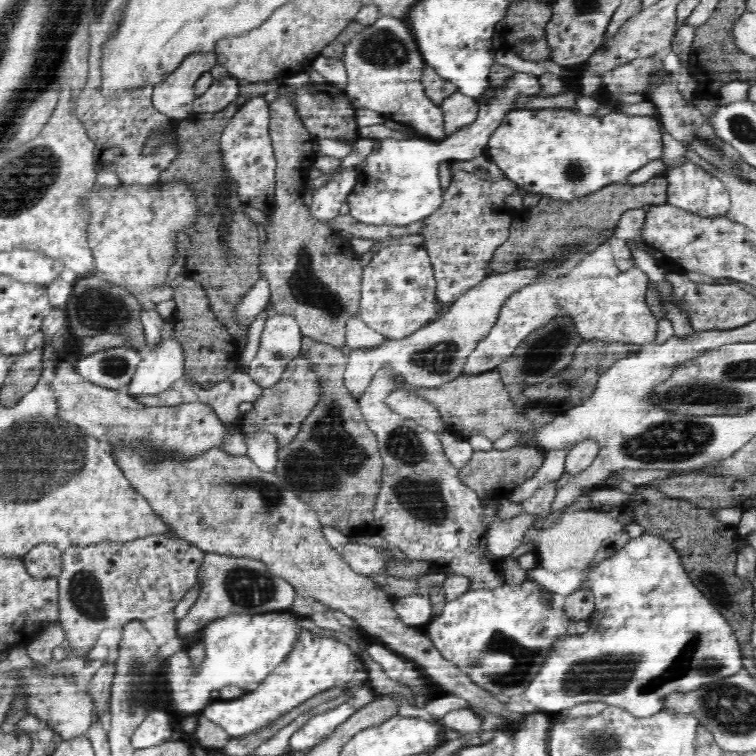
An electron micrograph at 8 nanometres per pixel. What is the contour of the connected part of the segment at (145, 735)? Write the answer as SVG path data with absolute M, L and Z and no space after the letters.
M150 710L132 734L131 745L135 749L150 748L150 746L158 746L158 744L166 742L173 732L168 716L170 714L164 710Z

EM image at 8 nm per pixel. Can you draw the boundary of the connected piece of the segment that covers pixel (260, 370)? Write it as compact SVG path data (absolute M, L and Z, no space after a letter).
M275 313L267 318L259 352L246 368L250 378L266 389L280 380L288 364L301 354L300 325L289 314Z

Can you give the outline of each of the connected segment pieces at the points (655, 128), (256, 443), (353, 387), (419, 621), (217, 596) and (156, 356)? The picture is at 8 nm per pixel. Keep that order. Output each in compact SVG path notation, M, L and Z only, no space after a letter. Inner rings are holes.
M512 109L487 142L483 155L501 168L505 178L517 184L526 194L540 194L554 199L570 200L592 194L604 186L626 181L626 178L650 161L659 160L664 143L661 124L652 116L628 116L613 112L605 116L586 116L577 109Z
M256 430L254 433L244 434L248 445L247 456L263 472L273 472L278 461L278 441L273 434Z
M538 264L530 269L488 274L478 286L464 292L445 309L444 316L438 318L438 321L424 326L410 337L390 339L372 349L348 350L347 368L343 376L348 393L358 400L371 384L374 374L383 368L391 368L400 373L408 385L424 389L437 388L458 378L470 352L497 322L497 315L508 296L526 283L537 282L544 269L543 264Z
M408 595L395 600L394 611L402 623L419 628L425 627L434 617L429 597Z
M206 553L197 574L199 595L196 604L190 608L184 618L177 622L176 634L187 640L185 646L195 642L196 634L199 634L210 621L227 617L230 614L254 614L254 612L272 612L272 610L284 610L289 608L296 600L295 587L284 578L276 576L268 570L264 562L248 557L231 557L220 553Z
M164 334L159 348L150 349L138 364L136 374L128 384L128 395L158 395L171 389L185 374L185 357L176 341L176 334Z

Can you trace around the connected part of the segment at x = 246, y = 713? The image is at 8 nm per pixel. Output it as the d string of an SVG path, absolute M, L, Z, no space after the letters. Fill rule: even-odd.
M302 630L298 644L284 662L278 664L272 674L257 686L256 689L248 692L246 696L238 700L226 700L226 702L214 702L206 706L206 718L222 726L230 736L244 736L244 734L254 734L262 726L272 724L276 718L286 714L288 710L300 706L308 698L332 688L332 686L348 686L346 692L352 692L354 696L346 704L338 708L328 709L328 712L311 716L308 722L301 726L291 736L291 748L294 752L311 749L314 745L320 744L328 738L338 726L342 725L347 718L358 710L376 702L376 694L372 690L366 666L360 662L358 656L350 652L350 648L342 642L336 642L334 638L324 638L324 636L314 636L308 630Z

